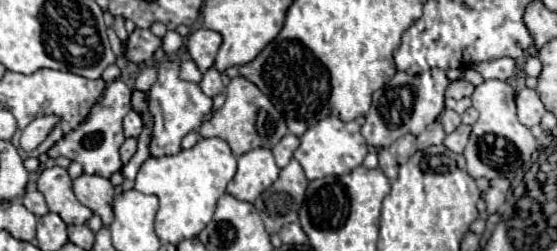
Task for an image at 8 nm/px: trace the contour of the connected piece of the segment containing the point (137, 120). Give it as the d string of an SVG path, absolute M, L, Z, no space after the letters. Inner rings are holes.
M129 111L123 119L123 127L125 127L125 137L139 137L139 133L143 129L141 115L137 111Z

